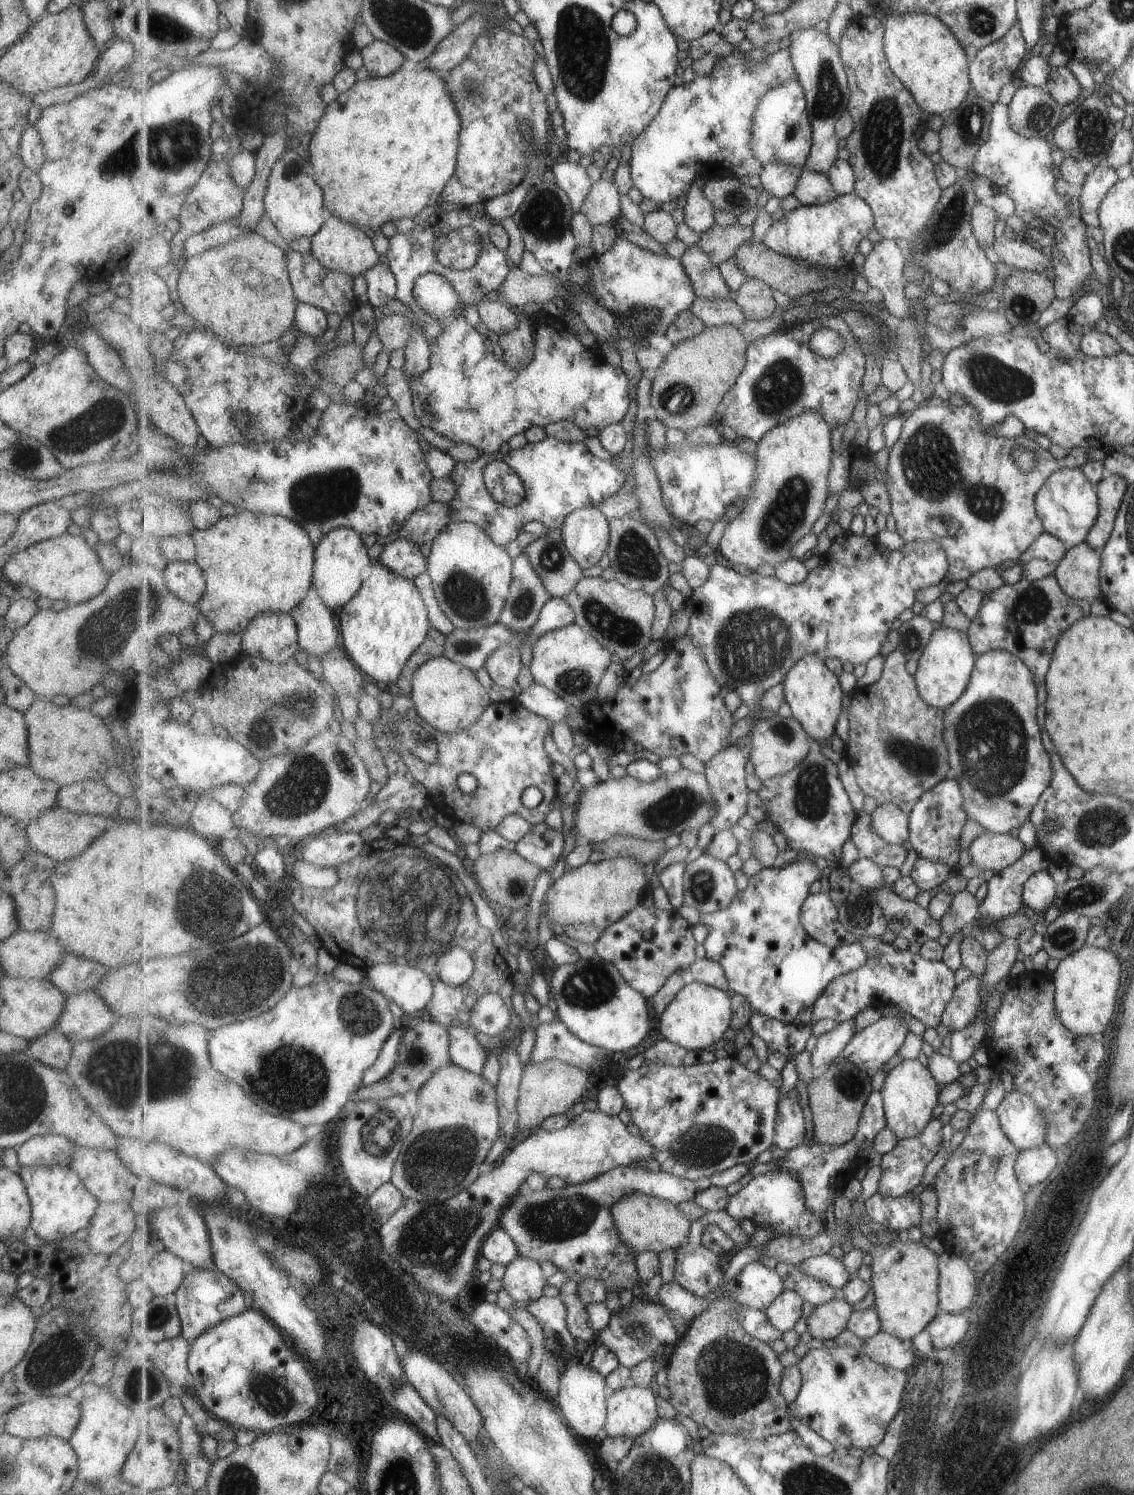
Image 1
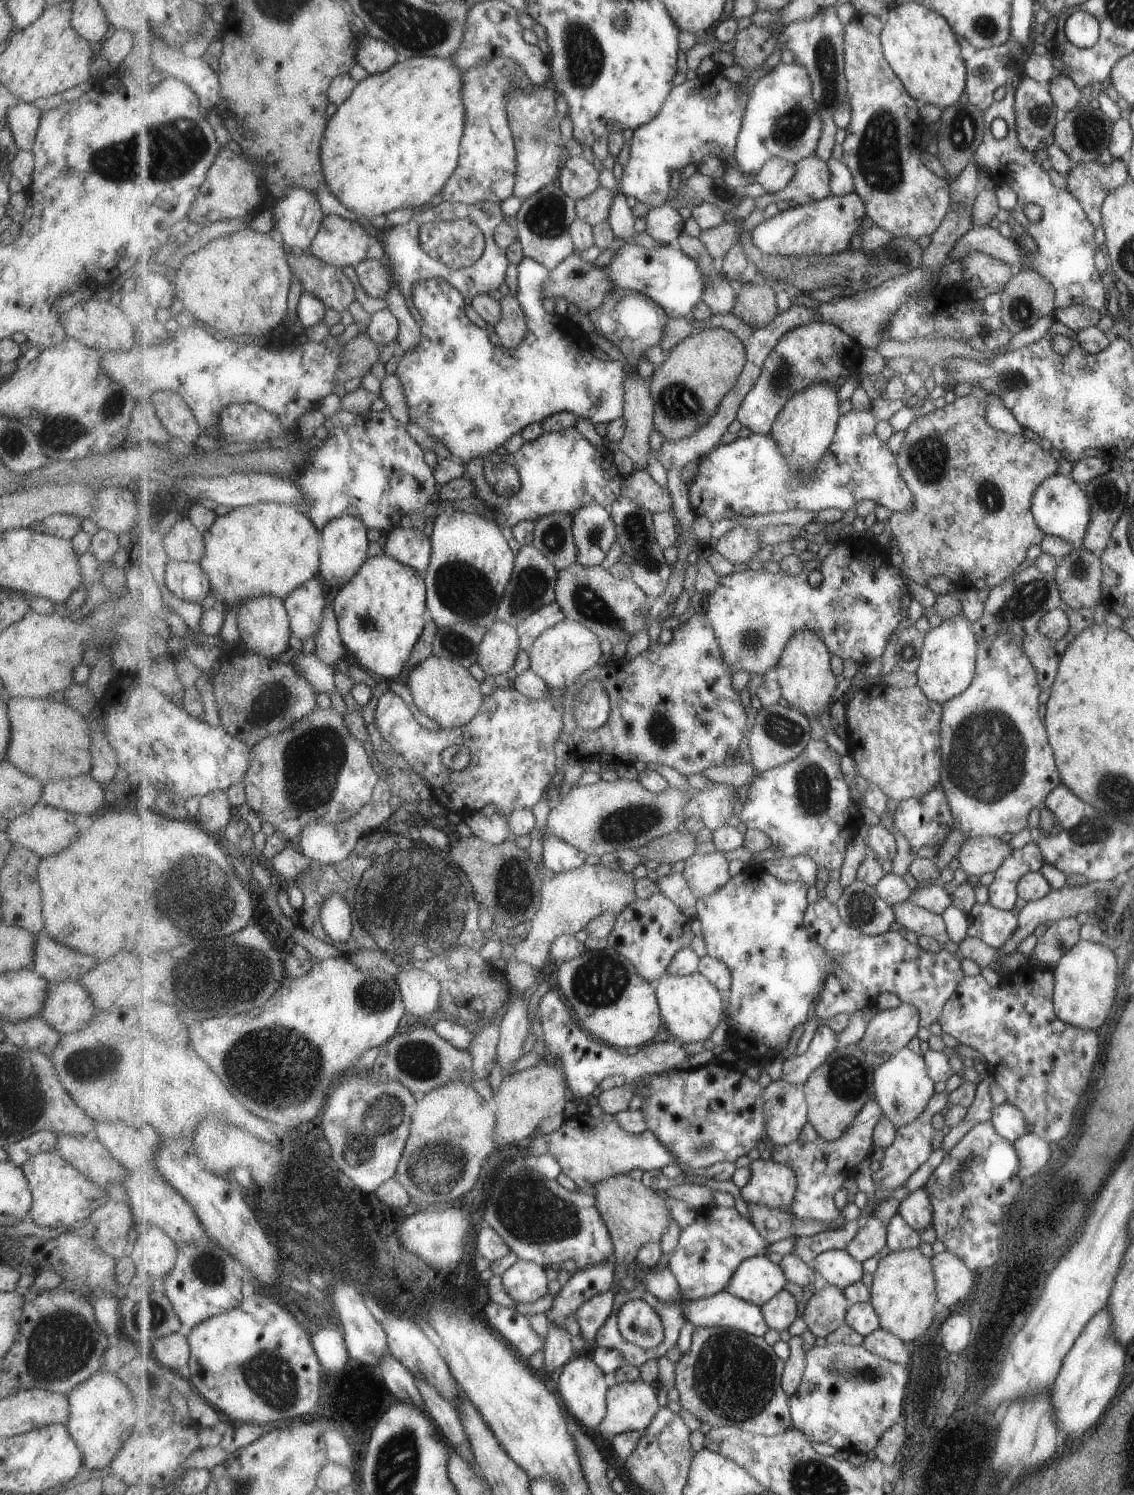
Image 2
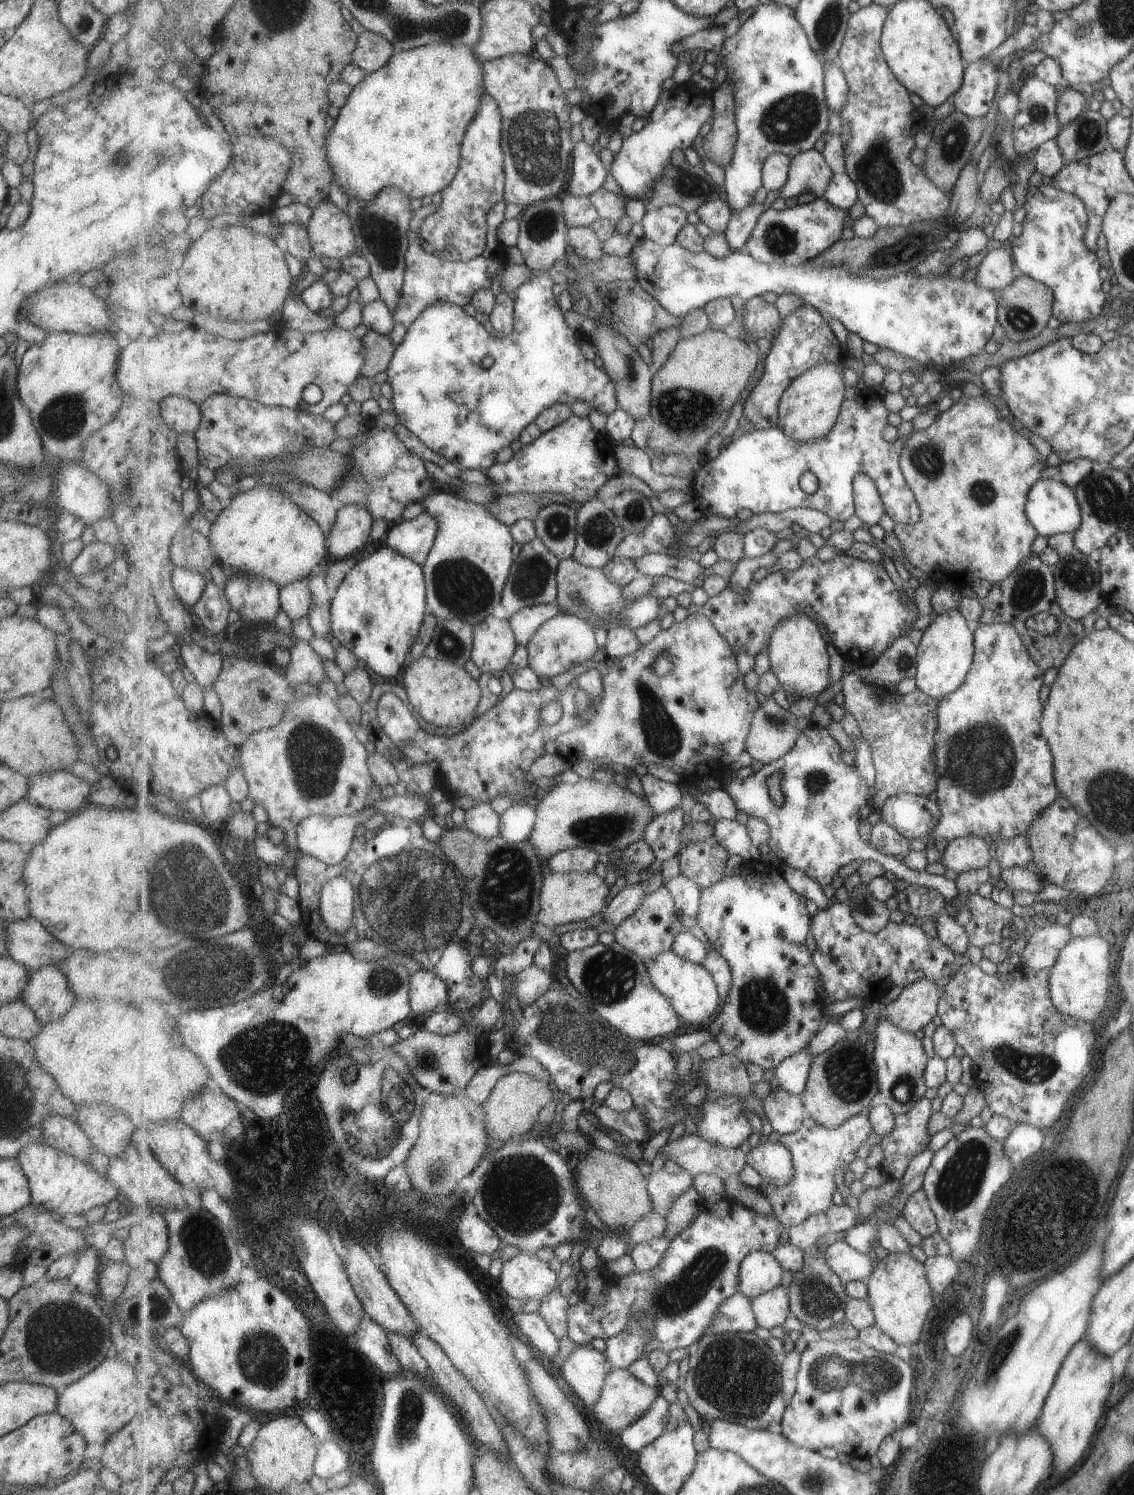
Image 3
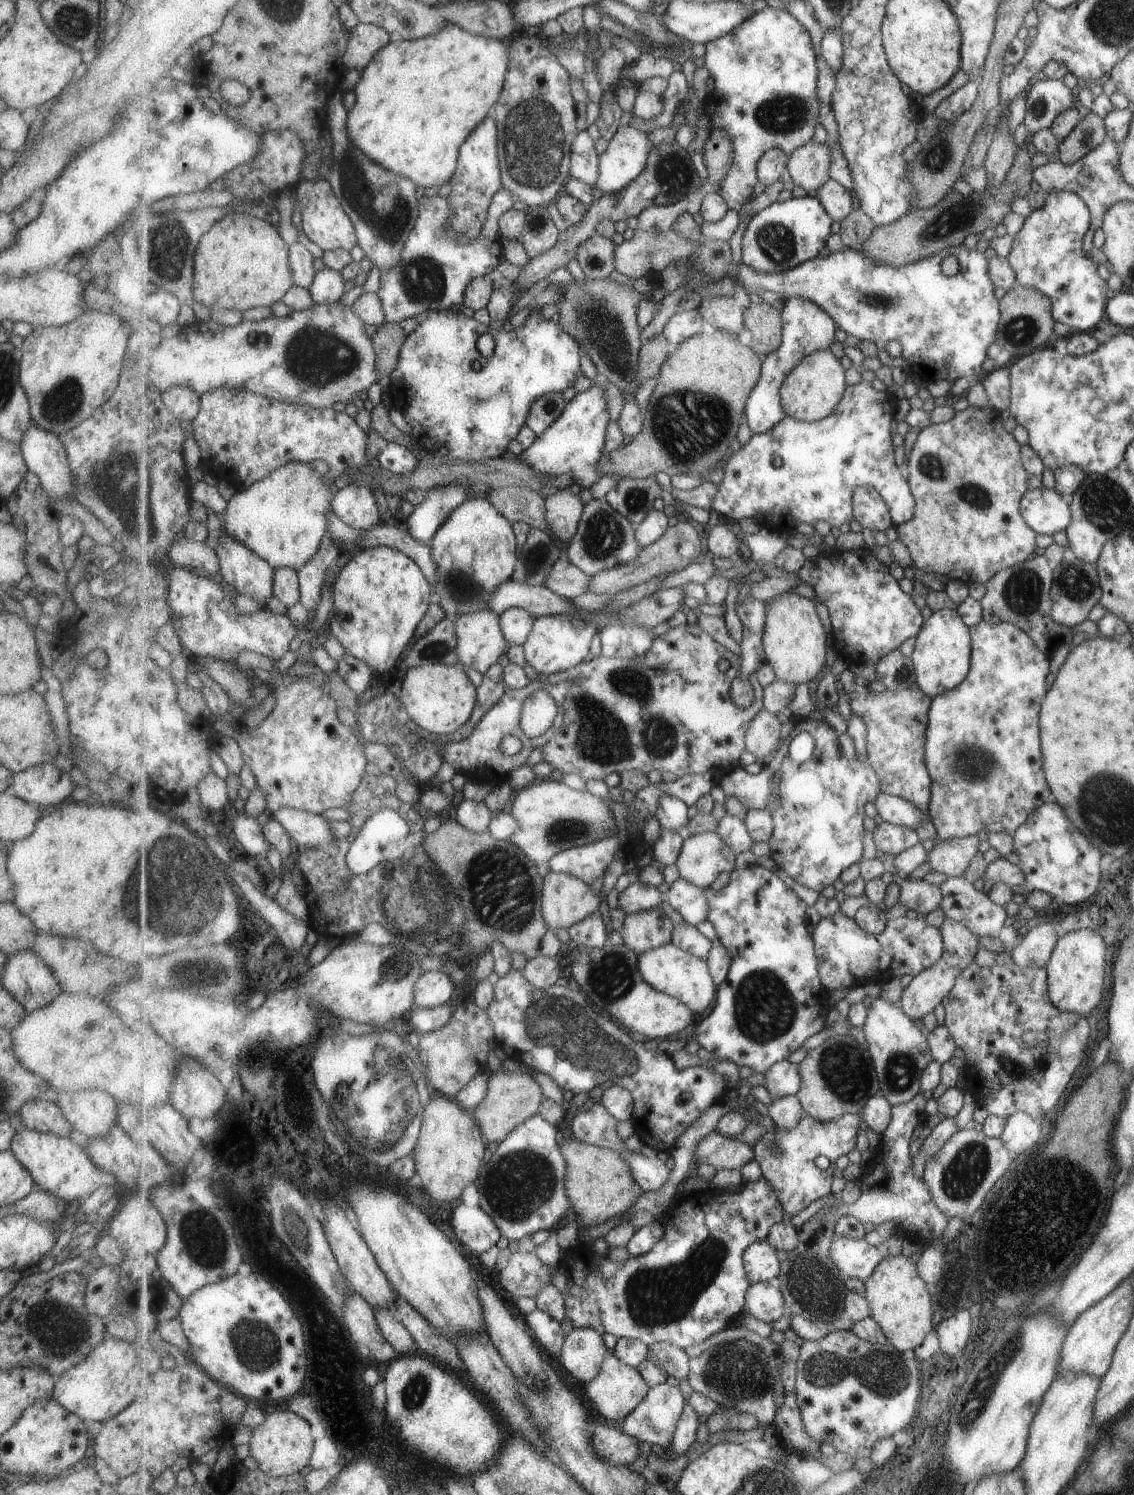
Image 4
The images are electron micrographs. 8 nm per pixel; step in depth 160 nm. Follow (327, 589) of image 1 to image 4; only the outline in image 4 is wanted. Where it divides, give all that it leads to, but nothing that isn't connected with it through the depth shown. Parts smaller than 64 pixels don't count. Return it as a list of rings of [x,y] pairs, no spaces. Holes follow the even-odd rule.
[[[355,483],[344,486],[333,495],[332,510],[337,513],[337,516],[345,524],[359,531],[369,530],[384,521],[384,517],[379,516],[379,506],[377,506],[377,500],[375,500],[373,490],[369,487],[356,485]]]

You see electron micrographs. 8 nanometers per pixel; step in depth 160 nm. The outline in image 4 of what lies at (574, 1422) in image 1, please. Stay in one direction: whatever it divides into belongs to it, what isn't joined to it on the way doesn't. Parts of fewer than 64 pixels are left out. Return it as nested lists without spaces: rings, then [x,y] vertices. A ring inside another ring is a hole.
[[[574,1328],[567,1336],[562,1355],[563,1366],[584,1388],[602,1371],[603,1363],[613,1355],[601,1333],[594,1328]]]

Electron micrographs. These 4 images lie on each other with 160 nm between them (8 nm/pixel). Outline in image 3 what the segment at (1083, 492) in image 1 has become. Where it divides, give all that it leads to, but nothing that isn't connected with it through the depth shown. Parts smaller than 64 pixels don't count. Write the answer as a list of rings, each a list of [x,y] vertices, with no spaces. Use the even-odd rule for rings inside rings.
[[[1057,477],[1039,480],[1030,488],[1026,496],[1026,517],[1038,534],[1050,537],[1078,530],[1081,506],[1073,489]]]

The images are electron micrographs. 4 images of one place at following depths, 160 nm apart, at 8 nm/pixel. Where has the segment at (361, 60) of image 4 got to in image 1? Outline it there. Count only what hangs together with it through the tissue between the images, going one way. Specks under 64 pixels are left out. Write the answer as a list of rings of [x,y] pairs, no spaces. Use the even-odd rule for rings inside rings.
[[[376,39],[361,51],[363,65],[373,77],[386,77],[396,73],[406,56],[392,44]]]

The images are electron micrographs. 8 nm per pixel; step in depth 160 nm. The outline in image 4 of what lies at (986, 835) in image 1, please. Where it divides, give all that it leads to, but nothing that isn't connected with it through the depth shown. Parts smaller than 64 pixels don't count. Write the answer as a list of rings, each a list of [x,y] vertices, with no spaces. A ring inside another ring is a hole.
[[[967,835],[960,839],[943,839],[928,854],[934,871],[947,877],[959,877],[977,853],[977,835]]]

